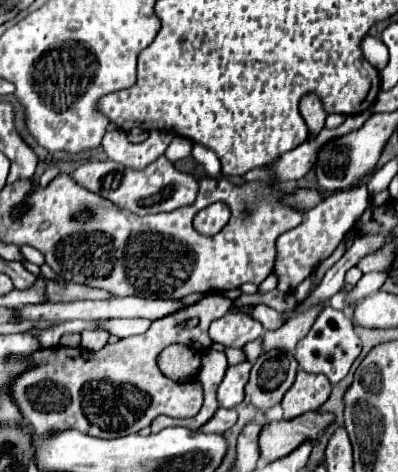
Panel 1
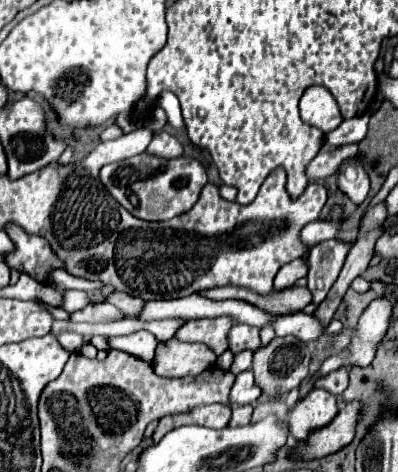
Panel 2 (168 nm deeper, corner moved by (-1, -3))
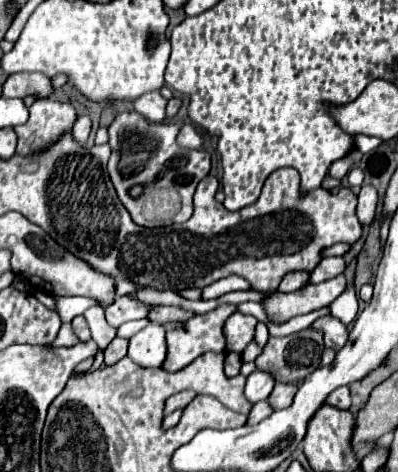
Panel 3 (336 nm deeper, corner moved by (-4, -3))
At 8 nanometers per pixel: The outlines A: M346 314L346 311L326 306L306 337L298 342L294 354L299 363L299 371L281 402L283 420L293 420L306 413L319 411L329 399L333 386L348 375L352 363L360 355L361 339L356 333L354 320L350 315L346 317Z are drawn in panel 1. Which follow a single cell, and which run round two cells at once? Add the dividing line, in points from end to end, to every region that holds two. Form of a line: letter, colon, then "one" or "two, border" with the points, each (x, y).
A: two, border (299, 370), (320, 373), (329, 380), (332, 386)

